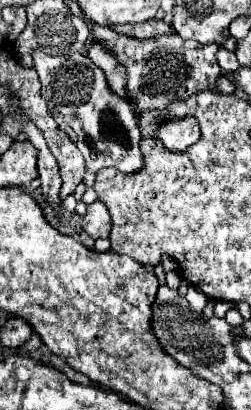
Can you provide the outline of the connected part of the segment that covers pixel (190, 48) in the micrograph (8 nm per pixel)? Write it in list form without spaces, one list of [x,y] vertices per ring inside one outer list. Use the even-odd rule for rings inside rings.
[[[94,26],[92,38],[100,40],[110,52],[116,54],[120,64],[126,66],[128,70],[128,96],[136,104],[136,110],[148,110],[148,108],[158,108],[166,110],[170,102],[174,100],[186,100],[190,94],[198,90],[214,90],[214,82],[220,76],[220,66],[216,62],[216,52],[218,44],[200,44],[196,40],[184,40],[176,32],[166,34],[166,36],[156,36],[150,40],[136,40],[132,36],[122,36],[114,32],[112,28],[104,26]],[[172,54],[180,62],[182,70],[172,70]]]

